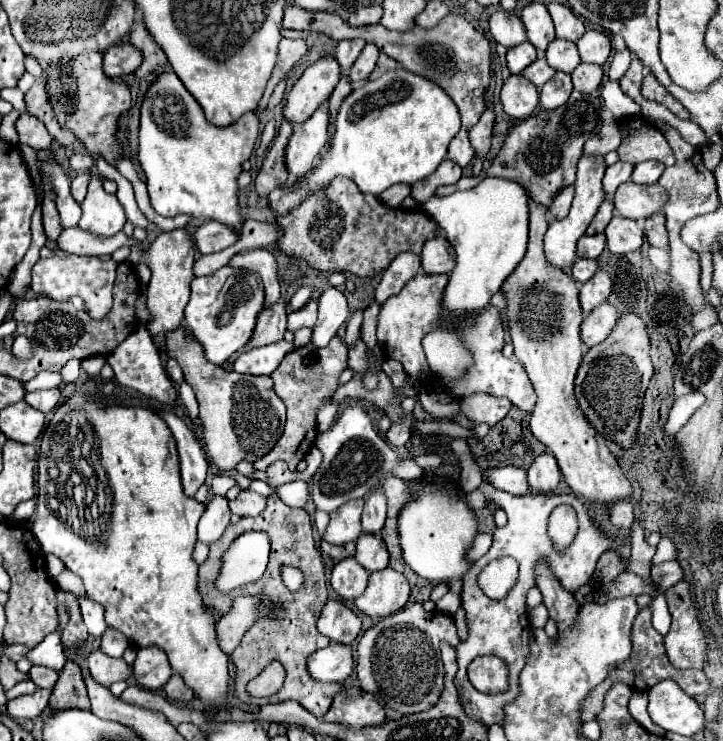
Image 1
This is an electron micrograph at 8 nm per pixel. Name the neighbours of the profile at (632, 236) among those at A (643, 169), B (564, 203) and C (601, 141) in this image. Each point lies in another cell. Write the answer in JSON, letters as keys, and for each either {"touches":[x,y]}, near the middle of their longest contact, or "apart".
{"A":"apart","B":"apart","C":"apart"}

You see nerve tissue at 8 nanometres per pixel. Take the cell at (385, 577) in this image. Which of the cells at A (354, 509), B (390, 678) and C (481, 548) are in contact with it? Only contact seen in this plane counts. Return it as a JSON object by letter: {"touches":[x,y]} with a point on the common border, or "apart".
{"A":"apart","B":{"touches":[391,613]},"C":"apart"}

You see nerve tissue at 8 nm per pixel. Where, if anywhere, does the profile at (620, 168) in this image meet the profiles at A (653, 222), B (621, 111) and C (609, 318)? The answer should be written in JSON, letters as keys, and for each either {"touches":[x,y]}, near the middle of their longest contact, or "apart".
{"A":"apart","B":"apart","C":"apart"}

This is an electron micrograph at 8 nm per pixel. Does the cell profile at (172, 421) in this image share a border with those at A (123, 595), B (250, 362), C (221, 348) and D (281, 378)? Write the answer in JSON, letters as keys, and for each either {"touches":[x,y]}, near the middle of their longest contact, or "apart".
{"A":{"touches":[181,481]},"B":"apart","C":"apart","D":"apart"}

